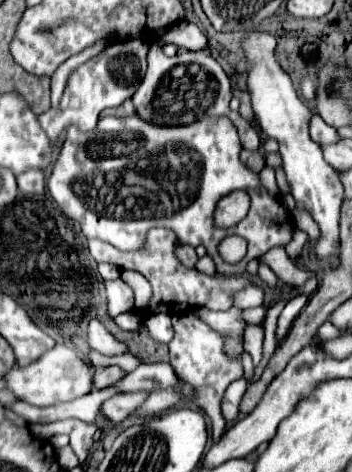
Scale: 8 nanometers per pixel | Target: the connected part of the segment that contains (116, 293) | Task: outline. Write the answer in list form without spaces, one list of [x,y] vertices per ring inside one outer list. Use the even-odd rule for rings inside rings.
[[[124,280],[106,282],[106,292],[108,292],[108,312],[112,318],[122,312],[134,310],[134,292]]]

